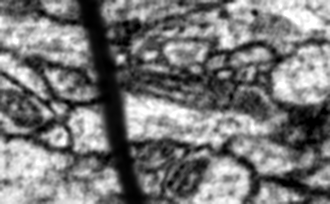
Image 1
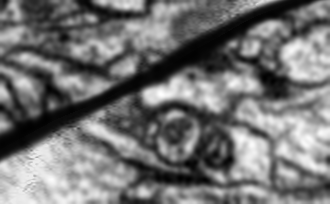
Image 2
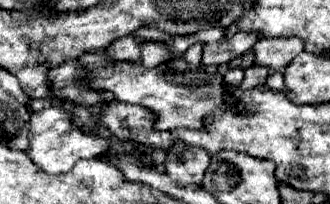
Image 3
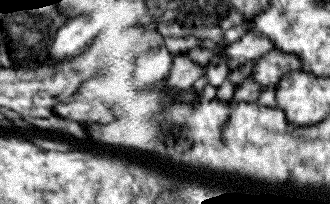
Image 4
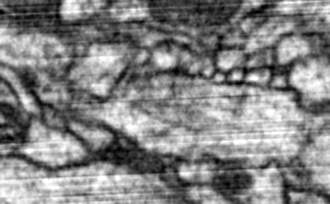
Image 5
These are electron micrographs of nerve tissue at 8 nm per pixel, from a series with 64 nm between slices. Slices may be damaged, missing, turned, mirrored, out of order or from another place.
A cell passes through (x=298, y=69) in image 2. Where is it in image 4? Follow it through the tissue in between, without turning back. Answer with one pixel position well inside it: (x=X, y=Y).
(x=306, y=99)

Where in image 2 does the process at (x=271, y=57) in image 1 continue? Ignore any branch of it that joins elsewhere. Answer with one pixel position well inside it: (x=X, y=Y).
(x=270, y=29)

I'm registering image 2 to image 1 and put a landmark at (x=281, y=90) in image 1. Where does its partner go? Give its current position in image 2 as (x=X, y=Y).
(x=290, y=66)

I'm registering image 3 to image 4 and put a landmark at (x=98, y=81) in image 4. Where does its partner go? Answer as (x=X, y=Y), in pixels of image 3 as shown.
(x=99, y=48)

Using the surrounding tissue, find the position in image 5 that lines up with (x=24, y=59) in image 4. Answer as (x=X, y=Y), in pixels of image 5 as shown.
(x=31, y=11)

